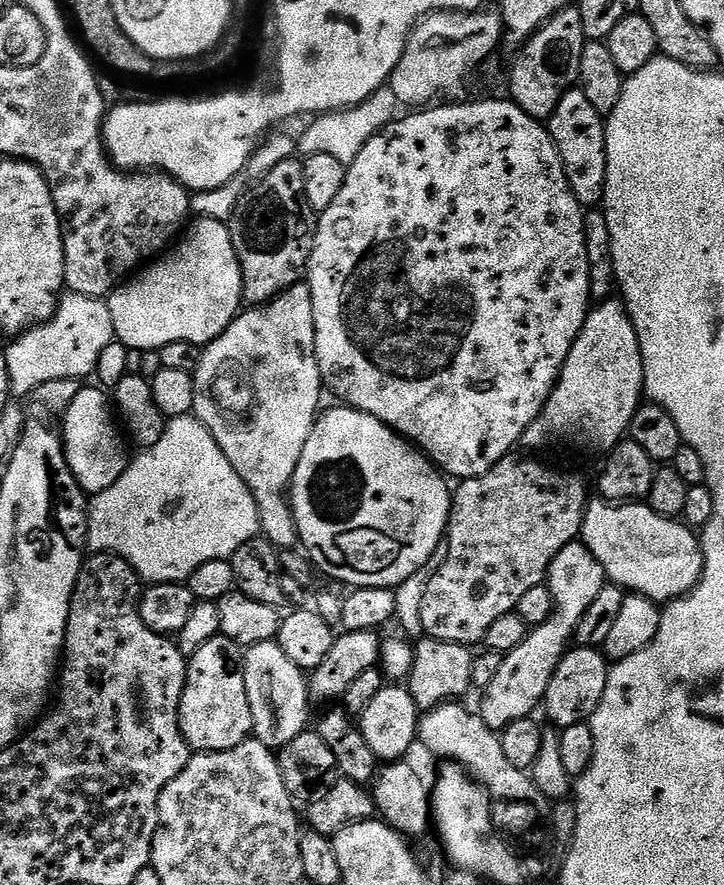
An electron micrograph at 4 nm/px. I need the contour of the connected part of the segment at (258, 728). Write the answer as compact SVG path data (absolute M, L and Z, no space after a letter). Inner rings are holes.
M262 642L247 649L244 652L244 677L255 739L260 740L267 748L279 750L306 731L309 727L309 681L304 669L294 666L294 662L290 662L290 658L282 654L279 644Z

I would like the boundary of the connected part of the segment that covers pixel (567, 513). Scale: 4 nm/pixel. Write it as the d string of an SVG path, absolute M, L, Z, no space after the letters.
M506 455L486 474L455 485L446 533L448 557L436 573L429 575L426 590L420 593L418 624L424 627L424 636L455 644L483 645L486 630L490 630L493 622L502 618L502 614L515 612L518 602L522 602L529 590L547 581L548 567L556 555L567 544L577 543L590 503L583 478L572 472L559 472L540 460L516 455Z

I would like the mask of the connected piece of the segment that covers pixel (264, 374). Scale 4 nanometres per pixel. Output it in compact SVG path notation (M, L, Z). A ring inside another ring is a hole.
M301 282L293 288L287 288L281 296L275 296L267 304L241 311L232 319L230 326L226 326L224 333L218 339L211 340L201 351L200 365L194 375L194 415L212 431L219 448L255 498L265 539L280 550L295 547L299 543L299 536L286 491L291 485L294 470L301 460L312 427L316 425L316 417L321 411L320 388L322 392L320 367L316 357L314 302L307 283Z

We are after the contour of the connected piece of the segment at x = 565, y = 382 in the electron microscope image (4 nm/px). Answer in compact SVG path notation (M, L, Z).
M609 298L597 303L589 311L566 362L560 368L560 376L556 379L550 398L544 403L538 418L530 422L530 426L524 431L523 447L544 448L553 436L556 440L573 440L574 443L585 444L588 448L611 450L625 439L644 395L644 359L632 315L623 299Z

